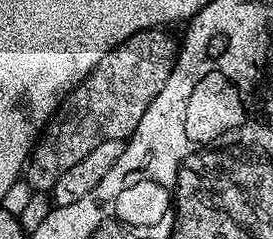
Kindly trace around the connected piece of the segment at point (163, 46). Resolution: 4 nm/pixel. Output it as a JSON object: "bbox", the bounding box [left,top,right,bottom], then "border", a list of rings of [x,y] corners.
{"bbox":[23,28,179,194],"border":[[[160,28],[131,35],[131,39],[103,55],[93,71],[67,94],[25,162],[23,178],[34,191],[48,194],[55,183],[59,183],[59,175],[71,171],[71,167],[91,155],[99,143],[129,140],[155,95],[163,91],[163,83],[171,79],[179,41],[169,33],[172,32]]]}

